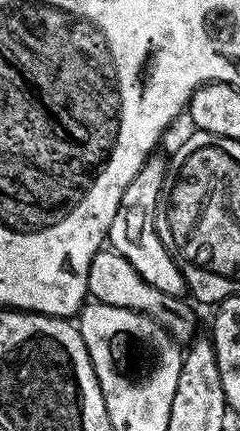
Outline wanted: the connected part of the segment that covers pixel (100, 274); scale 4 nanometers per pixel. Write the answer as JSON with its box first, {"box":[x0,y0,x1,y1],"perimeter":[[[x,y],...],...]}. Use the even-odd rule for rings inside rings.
{"box":[88,249,195,341],"perimeter":[[[103,249],[92,257],[92,265],[88,269],[88,295],[95,303],[116,305],[124,309],[142,311],[148,317],[155,319],[173,339],[190,341],[195,338],[194,311],[184,302],[183,298],[174,295],[165,295],[155,286],[148,285],[123,255],[113,249]],[[186,339],[186,340],[185,340]]]}

